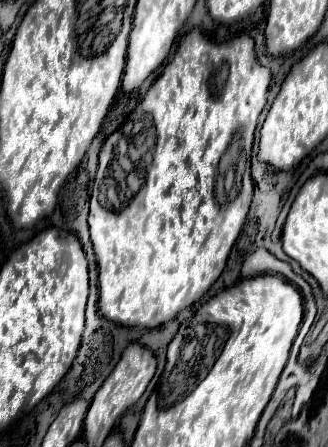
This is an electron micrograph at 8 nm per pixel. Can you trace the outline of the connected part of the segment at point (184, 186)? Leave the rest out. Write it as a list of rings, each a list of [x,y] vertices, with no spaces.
[[[191,29],[179,39],[173,59],[163,67],[163,73],[137,105],[139,115],[151,115],[151,119],[155,119],[155,163],[151,163],[151,171],[147,171],[143,191],[131,199],[127,211],[107,211],[107,207],[99,207],[95,199],[91,199],[89,205],[89,231],[99,265],[99,311],[103,317],[125,327],[139,325],[155,329],[171,321],[179,311],[191,307],[217,281],[245,223],[253,197],[253,181],[247,169],[239,195],[231,203],[219,205],[213,201],[215,169],[237,129],[243,129],[249,159],[257,117],[267,103],[269,81],[271,73],[257,61],[253,39],[247,35],[219,45],[209,41],[199,29]]]

